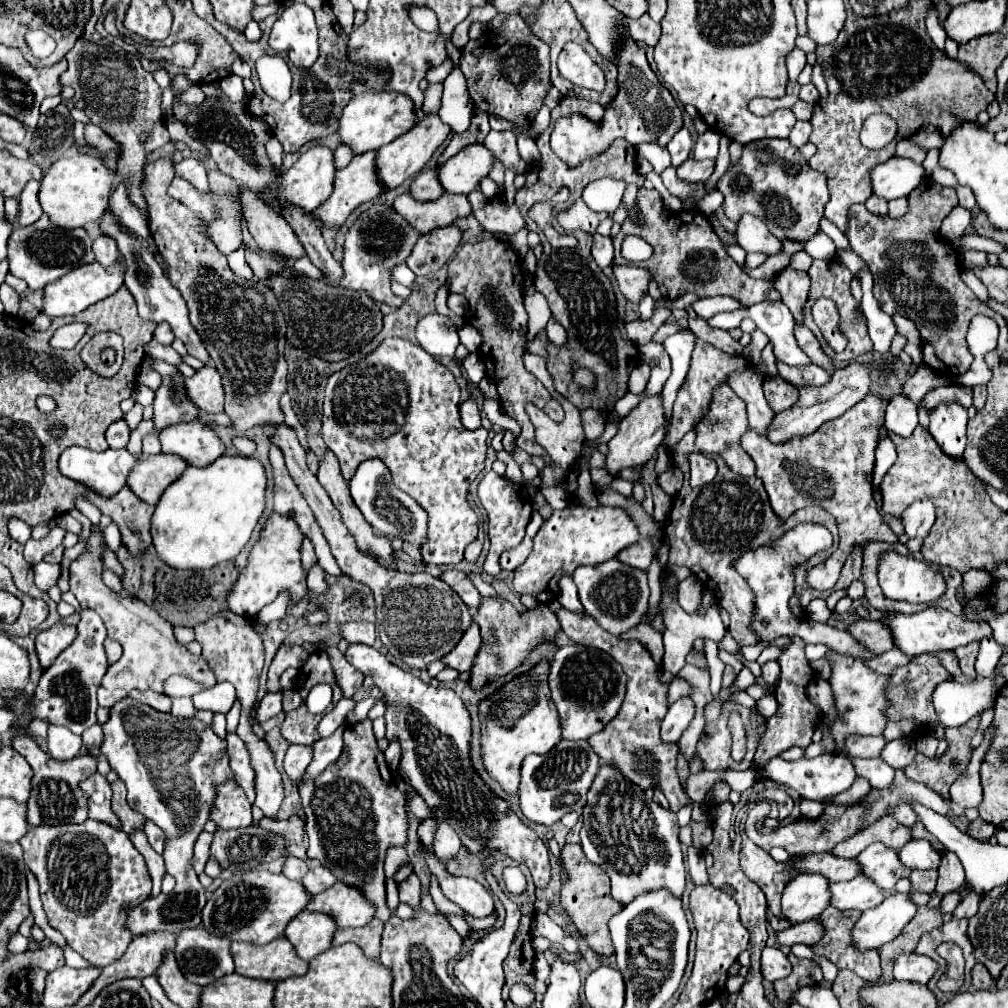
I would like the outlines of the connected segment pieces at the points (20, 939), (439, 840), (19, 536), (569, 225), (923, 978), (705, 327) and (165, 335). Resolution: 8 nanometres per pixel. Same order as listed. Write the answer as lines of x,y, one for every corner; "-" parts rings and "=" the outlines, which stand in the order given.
15,932
15,936
11,936
11,940
7,942
7,950
13,952
13,954
19,954
19,952
25,952
29,948
29,942
25,936
21,936
19,932
=
433,816
433,820
437,820
438,826
433,840
434,853
439,856
439,860
451,860
451,858
455,858
455,854
458,853
461,846
457,833
447,822
441,822
435,816
=
9,518
7,528
9,528
9,536
11,536
13,540
21,542
21,544
25,544
25,540
27,540
29,534
31,534
31,526
27,526
27,524
25,524
23,520
19,520
19,518
=
579,198
567,212
559,214
557,220
563,226
565,232
573,232
573,230
585,230
585,232
595,232
597,226
607,218
607,212
593,212
587,208
587,204
=
911,952
911,954
901,954
897,958
893,976
895,976
895,980
903,980
903,982
927,984
931,980
931,976
935,974
935,970
937,970
935,960
=
688,305
685,310
689,315
688,327
698,338
729,355
743,353
741,344
726,330
710,327
705,320
697,316
691,305
=
161,322
157,325
154,337
157,337
158,342
162,344
171,344
175,338
170,326
166,322

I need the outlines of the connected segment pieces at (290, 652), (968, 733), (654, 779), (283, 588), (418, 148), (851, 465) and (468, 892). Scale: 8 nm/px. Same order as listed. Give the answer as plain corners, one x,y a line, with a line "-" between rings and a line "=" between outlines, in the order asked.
281,646
279,652
275,654
271,666
269,666
269,674
267,674
267,692
279,692
281,684
279,684
279,676
283,670
287,670
289,666
293,668
301,668
303,662
307,660
307,652
301,646
=
979,716
959,728
945,728
945,736
949,744
945,756
937,760
917,754
915,760
905,768
905,774
915,782
925,784
933,792
939,792
939,796
947,800
949,786
961,776
961,772
969,764
971,758
969,740
977,732
977,726
979,726
=
561,608
557,612
557,618
561,622
563,632
581,646
591,646
597,650
605,650
613,660
617,660
623,666
623,672
627,674
627,696
623,700
623,706
619,714
597,734
593,734
587,742
595,750
595,754
617,766
625,778
639,784
643,790
649,786
659,786
663,794
667,796
671,810
677,812
679,808
687,806
691,800
683,794
675,764
677,764
677,744
663,744
659,736
661,718
667,714
667,686
659,682
657,666
651,658
651,654
645,650
641,642
635,640
621,640
619,636
611,636
609,632
601,630
599,624
589,616
577,616
575,612
569,612
=
271,512
259,534
259,540
255,542
247,558
247,566
243,568
243,572
239,574
239,578
235,580
235,584
227,594
229,610
247,620
255,618
255,614
259,614
263,606
271,604
279,592
289,594
287,606
299,604
307,596
307,584
305,584
307,572
303,570
301,554
299,554
301,542
303,542
303,534
297,522
291,516
=
429,114
429,116
423,116
421,122
415,128
411,128
411,132
399,136
391,144
385,144
383,148
379,148
377,158
375,158
375,170
377,170
377,178
383,184
385,192
401,186
407,178
421,172
425,168
425,164
431,160
433,152
447,138
449,132
451,132
451,128
447,124
443,124
437,114
=
869,394
843,416
823,424
813,436
795,438
787,444
771,444
766,436
758,435
752,428
741,438
741,448
757,464
757,476
763,480
771,508
781,522
809,504
819,504
837,522
839,552
833,552
825,562
817,564
815,570
807,572
807,582
815,590
831,590
837,584
839,570
855,544
863,546
867,540
897,542
897,534
893,534
877,510
871,486
877,434
883,426
885,406
887,400
=
421,846
421,854
427,862
427,868
435,872
443,894
451,902
459,904
465,912
473,914
475,918
485,918
495,912
495,902
485,886
481,886
479,882
471,878
457,878
457,876
447,874
445,866
441,866
441,862
437,862
437,858
433,858
423,846

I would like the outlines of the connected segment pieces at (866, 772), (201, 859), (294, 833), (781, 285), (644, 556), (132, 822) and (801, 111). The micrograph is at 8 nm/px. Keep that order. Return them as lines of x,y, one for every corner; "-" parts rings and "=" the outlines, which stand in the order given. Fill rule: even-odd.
845,752
845,758
849,758
853,762
856,775
867,778
869,784
871,784
871,780
873,782
881,782
881,784
889,784
889,786
893,784
895,770
891,766
887,766
881,758
854,758
853,756
849,756
847,752
=
201,832
197,842
195,842
195,854
193,854
193,868
197,870
197,874
203,872
205,868
205,862
209,860
209,846
211,846
211,840
213,840
213,834
209,832
=
291,816
289,820
277,820
277,822
271,822
271,820
263,818
259,826
273,832
273,834
277,834
277,836
283,836
289,856
308,859
305,855
307,842
305,842
305,822
303,822
303,818
=
787,266
787,268
783,268
783,272
779,272
779,276
775,276
773,286
783,296
783,304
787,304
787,308
795,316
797,324
803,324
801,312
803,312
803,304
809,294
807,272
795,272
791,266
=
639,540
635,544
631,544
629,548
621,550
617,554
617,560
627,564
627,566
633,566
633,568
639,568
639,570
647,570
651,560
653,560
653,554
655,554
655,548
651,546
651,542
647,540
=
115,780
115,782
111,784
111,790
113,790
111,808
113,808
115,816
117,816
119,822
121,822
121,828
123,828
127,834
131,834
131,832
135,832
135,830
143,830
147,818
145,818
143,814
139,814
139,812
135,812
135,810
129,808
127,798
125,798
125,796
127,796
127,790
125,790
123,780
=
799,100
799,102
791,108
791,112
795,114
797,120
809,120
809,118
811,118
811,112
813,112
813,104
805,104
803,100

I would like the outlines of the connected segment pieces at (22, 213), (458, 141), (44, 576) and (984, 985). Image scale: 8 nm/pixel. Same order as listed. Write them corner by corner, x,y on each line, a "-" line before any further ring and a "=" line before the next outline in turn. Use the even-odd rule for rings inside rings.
37,180
27,182
25,190
19,196
19,216
17,216
19,226
29,226
41,218
43,210
37,200
37,192
39,192
39,182
=
473,108
473,114
471,114
471,126
461,132
461,134
455,134
453,140
449,142
449,146
445,148
443,156
439,158
439,164
443,160
447,160
449,156
455,156
461,148
469,146
469,144
481,144
485,140
489,132
489,114
487,112
479,112
477,108
=
41,561
33,567
34,583
42,591
47,592
57,584
59,574
61,574
60,564
49,564
=
977,962
977,964
973,966
973,988
975,988
975,990
991,990
993,984
995,984
995,982
993,982
991,974
987,972
987,968

